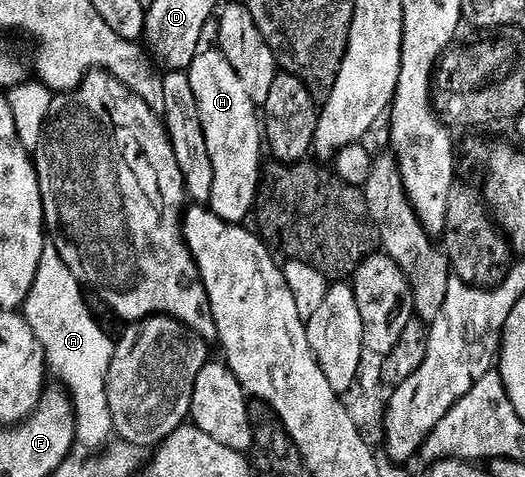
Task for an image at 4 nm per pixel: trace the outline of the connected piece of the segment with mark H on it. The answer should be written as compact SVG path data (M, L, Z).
M219 49L199 50L187 74L191 93L195 93L195 105L199 105L199 121L203 125L203 137L207 141L213 170L207 206L223 221L244 224L245 218L248 215L250 218L254 210L263 174L263 123L259 118L258 104L247 97L247 89L243 89L239 75L231 69L231 61L227 61Z

